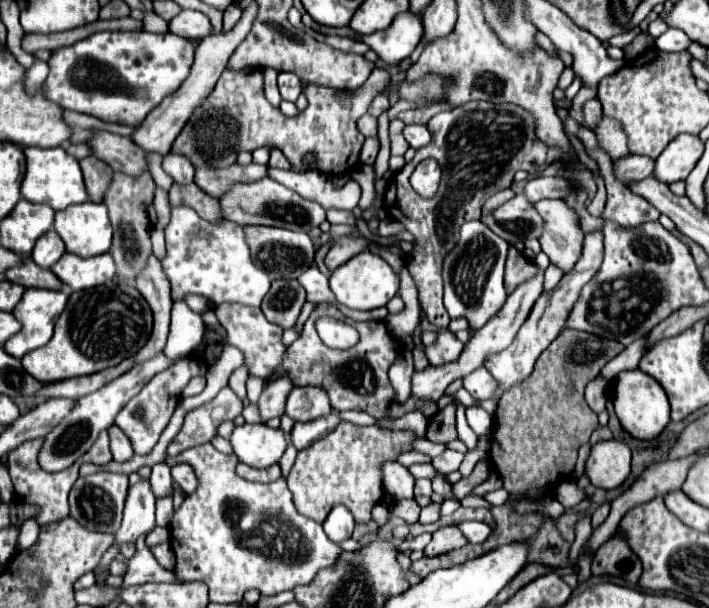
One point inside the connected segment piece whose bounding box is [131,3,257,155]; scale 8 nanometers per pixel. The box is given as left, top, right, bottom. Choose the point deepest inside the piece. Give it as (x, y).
(156, 134)

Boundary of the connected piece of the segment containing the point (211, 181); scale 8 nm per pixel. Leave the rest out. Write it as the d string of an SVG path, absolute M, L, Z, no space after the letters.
M235 163L229 169L217 169L217 171L215 169L195 171L197 187L217 199L221 199L237 183L255 183L263 177L267 177L267 167L257 163L251 163L247 167L241 167L239 163Z

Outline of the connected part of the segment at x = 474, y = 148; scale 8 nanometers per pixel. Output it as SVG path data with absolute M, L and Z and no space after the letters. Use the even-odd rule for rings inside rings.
M469 101L463 107L457 107L457 109L451 109L451 111L443 111L439 115L431 117L429 123L427 123L427 129L431 131L431 143L425 145L425 147L421 147L421 149L417 149L415 157L399 173L395 173L395 177L391 179L391 183L387 187L387 193L385 193L385 211L393 219L405 223L407 231L411 231L415 235L415 243L417 245L407 255L407 267L409 267L409 273L415 279L417 289L419 289L421 309L425 311L425 317L429 319L429 323L433 323L435 327L447 327L451 319L449 319L445 307L443 307L441 269L443 269L445 255L459 241L459 227L465 221L481 219L481 207L483 207L483 203L493 193L511 187L513 181L501 181L501 177L507 175L509 171L511 171L511 177L519 169L525 169L531 175L541 173L549 165L549 145L537 139L537 135L535 135L535 119L531 117L531 113L527 113L525 109L521 109L519 105L513 105L513 103L495 105L495 103L489 103L489 101ZM427 157L437 159L439 165L441 165L441 169L443 169L439 191L431 199L425 199L425 197L417 195L411 189L411 183L409 183L409 175L413 173L415 165L419 161L423 161L423 159L427 159Z

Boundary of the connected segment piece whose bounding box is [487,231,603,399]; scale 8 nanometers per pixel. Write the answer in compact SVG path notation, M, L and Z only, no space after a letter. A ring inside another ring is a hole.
M591 231L585 235L585 245L583 245L583 255L579 259L579 263L575 265L575 269L571 273L567 273L559 285L551 291L551 293L545 293L537 299L537 303L533 305L533 311L531 315L527 317L527 321L521 325L513 345L509 345L509 349L489 357L487 361L487 369L489 373L499 381L499 391L495 395L495 399L499 399L503 395L503 391L519 381L523 381L531 371L533 371L533 365L537 361L537 357L547 349L547 345L565 329L565 321L569 317L569 309L573 307L573 303L577 301L579 297L579 291L581 287L599 271L601 267L601 261L603 261L603 231Z

